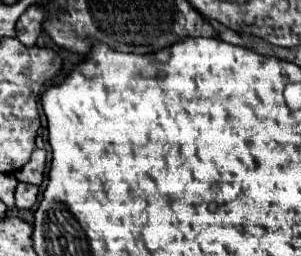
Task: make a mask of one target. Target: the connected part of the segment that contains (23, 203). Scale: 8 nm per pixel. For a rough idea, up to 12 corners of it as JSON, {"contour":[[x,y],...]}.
{"contour":[[18,184],[16,206],[32,208],[38,186]]}

